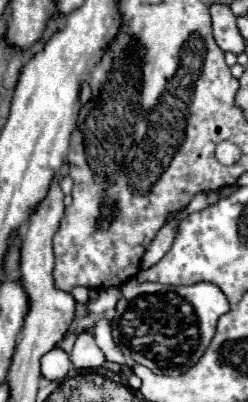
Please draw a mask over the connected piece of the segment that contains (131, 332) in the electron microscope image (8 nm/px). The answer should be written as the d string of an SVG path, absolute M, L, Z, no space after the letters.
M137 278L123 284L123 296L117 302L117 314L113 318L113 340L133 364L147 366L155 374L179 376L187 372L205 352L209 340L213 338L217 320L229 312L229 302L221 288L209 282L193 284L193 286L165 286L155 282L137 282Z

